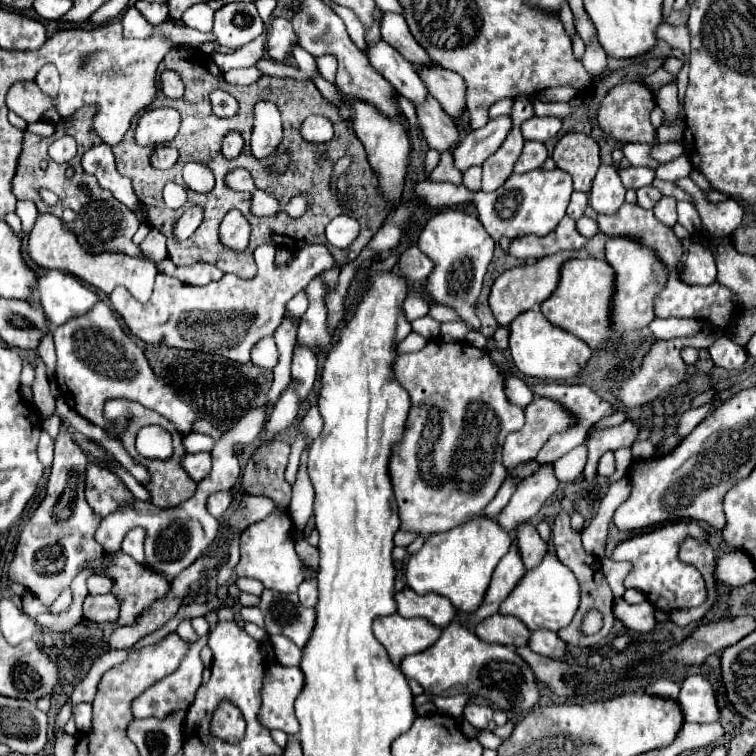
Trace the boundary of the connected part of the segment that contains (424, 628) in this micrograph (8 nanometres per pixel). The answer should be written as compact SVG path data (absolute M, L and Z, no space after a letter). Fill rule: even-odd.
M393 613L387 617L377 617L373 621L373 633L387 649L391 661L399 665L405 655L419 653L433 645L441 635L441 627L427 623L427 619L423 617L405 619Z

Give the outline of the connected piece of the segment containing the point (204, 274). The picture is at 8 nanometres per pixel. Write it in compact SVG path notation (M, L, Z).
M165 259L163 263L159 263L159 271L173 275L189 285L207 285L207 283L219 281L223 277L223 271L219 271L215 265L197 263L193 267L177 267L175 263L171 263L171 259Z

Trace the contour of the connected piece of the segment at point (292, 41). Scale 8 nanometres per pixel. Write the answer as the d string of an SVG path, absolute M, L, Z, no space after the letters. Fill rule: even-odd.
M275 17L271 23L269 39L267 39L267 55L275 61L285 61L293 55L293 47L299 45L299 37L289 19Z

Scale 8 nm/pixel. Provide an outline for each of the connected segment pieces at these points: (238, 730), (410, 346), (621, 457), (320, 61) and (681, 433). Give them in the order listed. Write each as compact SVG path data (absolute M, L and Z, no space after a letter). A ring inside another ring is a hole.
M225 703L219 711L215 711L213 731L221 739L229 739L229 743L237 743L245 735L245 719L243 715L239 715L239 709L231 707L231 703Z
M409 333L409 335L397 345L397 353L401 355L401 353L413 353L413 351L419 351L421 347L425 347L425 343L427 343L425 337L421 337L421 335L417 335L417 333Z
M617 449L615 451L615 461L619 474L613 474L609 477L610 485L625 477L624 473L629 469L629 463L631 463L631 449Z
M321 55L321 57L317 57L317 69L319 69L323 79L333 83L335 81L335 71L337 71L337 59L333 55Z
M707 403L707 405L703 405L703 407L699 407L699 409L689 409L689 411L685 411L685 413L681 415L681 419L679 419L677 437L679 437L679 439L687 437L687 435L711 413L711 409L713 409L713 403Z

